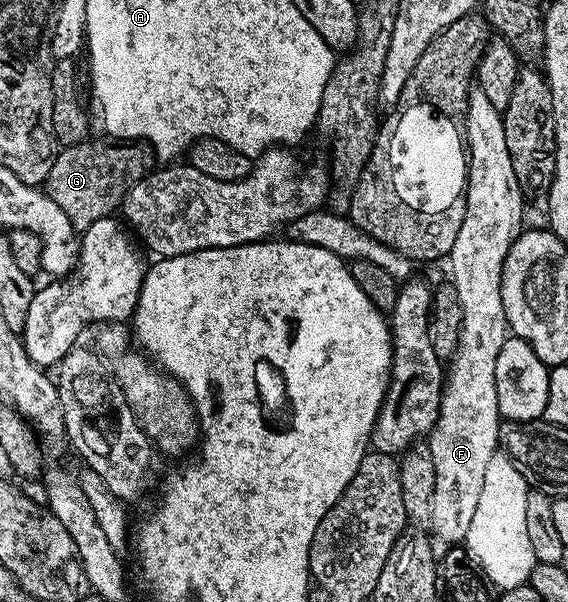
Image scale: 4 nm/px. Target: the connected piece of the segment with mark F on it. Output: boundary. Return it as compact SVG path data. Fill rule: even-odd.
M474 86L469 92L463 140L468 158L468 178L464 187L466 215L463 217L454 248L447 258L449 271L453 274L451 285L459 297L463 319L457 348L453 358L448 360L447 370L443 375L439 418L427 436L431 461L435 461L435 493L431 497L428 526L433 527L434 536L437 534L443 542L449 543L445 545L460 544L467 537L467 529L471 529L471 520L475 517L475 505L479 505L479 492L483 490L483 473L487 473L491 457L499 451L503 420L499 409L499 393L495 389L495 361L503 349L509 331L509 323L505 319L503 309L501 274L503 261L507 261L511 245L523 230L521 218L525 215L527 199L526 192L522 191L515 177L511 153L507 153L507 133L502 112L497 111L495 105L491 105L491 100L484 95L479 86Z

